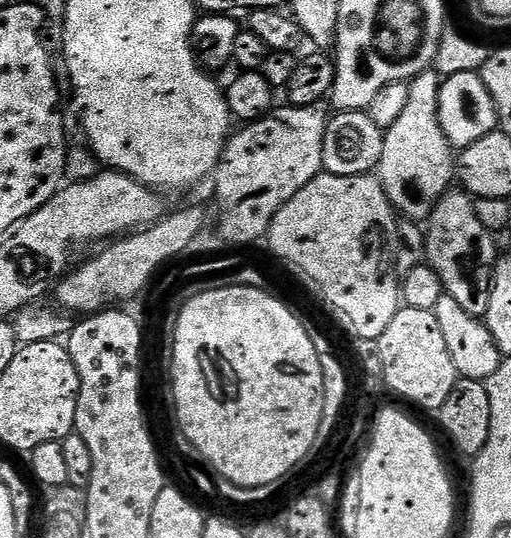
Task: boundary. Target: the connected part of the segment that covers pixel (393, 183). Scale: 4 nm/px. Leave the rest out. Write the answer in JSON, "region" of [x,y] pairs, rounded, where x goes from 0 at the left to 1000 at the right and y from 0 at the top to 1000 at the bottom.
{"region":[[[841,126],[800,152],[804,186],[796,186],[781,223],[751,243],[750,290],[736,314],[771,392],[810,413],[830,414],[838,409],[863,366],[890,338],[890,273],[879,266],[859,230],[865,151],[865,139]]]}

